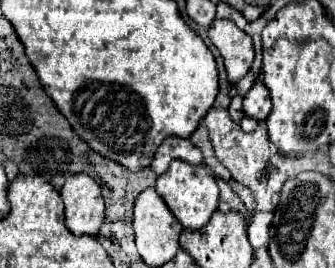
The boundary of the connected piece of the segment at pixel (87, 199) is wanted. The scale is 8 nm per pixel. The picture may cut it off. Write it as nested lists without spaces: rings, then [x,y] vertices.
[[[74,174],[66,180],[60,196],[66,206],[68,230],[76,236],[96,236],[104,222],[104,200],[98,182],[88,174]]]

